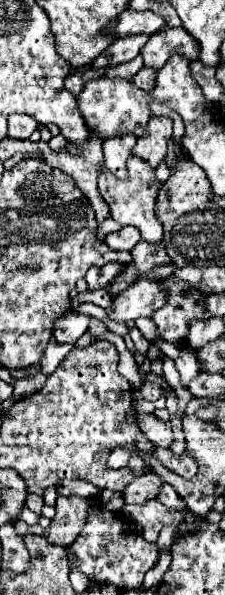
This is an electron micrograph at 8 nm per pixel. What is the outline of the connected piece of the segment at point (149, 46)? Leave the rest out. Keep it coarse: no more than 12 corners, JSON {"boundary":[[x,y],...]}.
{"boundary":[[168,26],[152,34],[140,54],[146,68],[162,68],[174,54],[196,60],[186,30]]}

